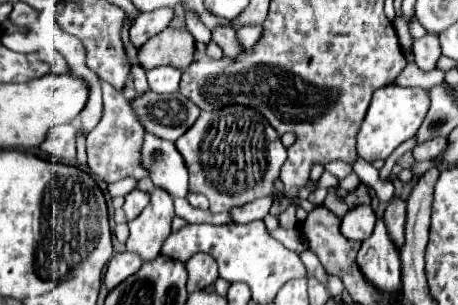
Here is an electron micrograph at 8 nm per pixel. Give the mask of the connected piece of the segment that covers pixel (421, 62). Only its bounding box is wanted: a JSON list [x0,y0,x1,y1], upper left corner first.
[413,34,441,70]

